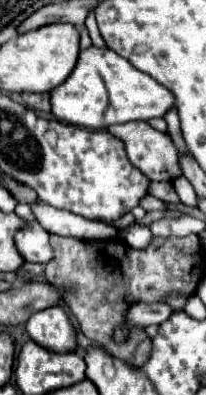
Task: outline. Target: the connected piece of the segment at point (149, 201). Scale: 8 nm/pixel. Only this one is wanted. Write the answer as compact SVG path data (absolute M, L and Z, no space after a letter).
M145 195L145 197L141 199L141 207L143 207L145 211L167 211L167 205L165 205L163 201L155 199L153 195Z

